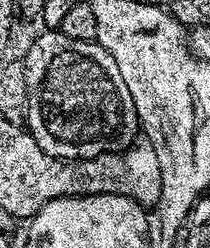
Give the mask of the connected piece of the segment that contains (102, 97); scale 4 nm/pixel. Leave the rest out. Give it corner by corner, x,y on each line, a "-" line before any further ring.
57,29
43,30
43,35
34,39
30,52
24,56
26,64
26,118
25,130
44,149
44,153
54,155
58,159
91,159
102,155
108,149
106,131
114,131
122,123
122,110
126,107
126,127
130,131
138,131
140,124
136,109
130,103
128,85
124,77
120,77
120,68
97,41
72,41
72,37
64,37

